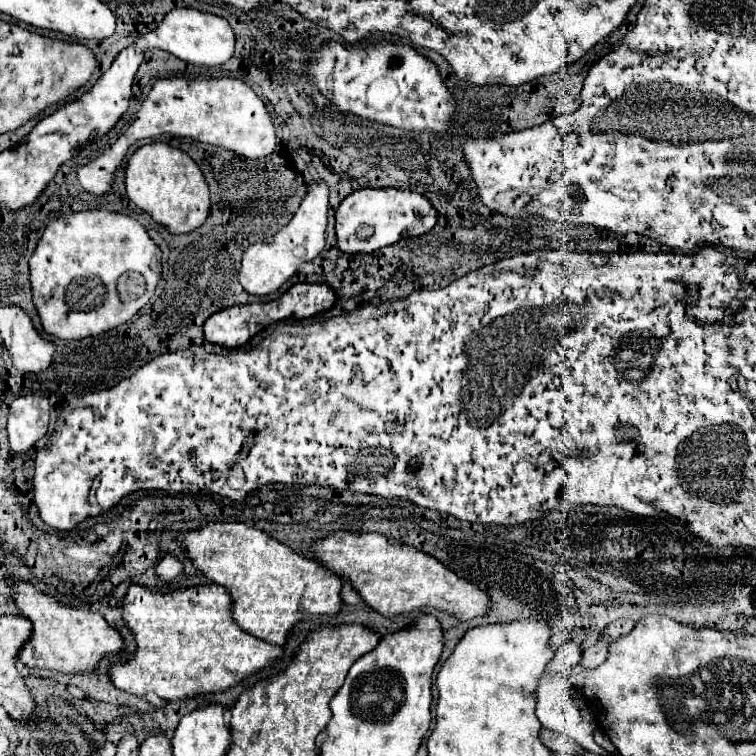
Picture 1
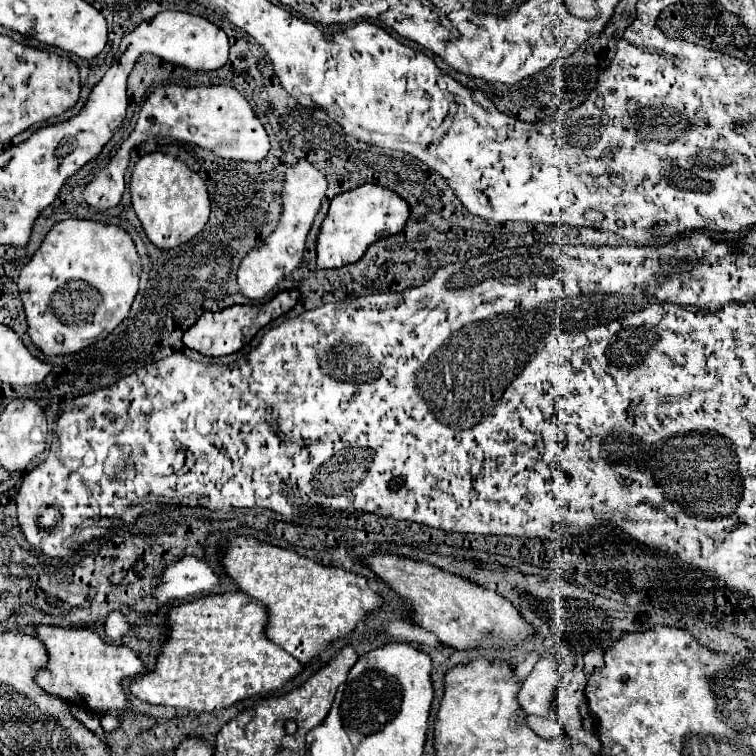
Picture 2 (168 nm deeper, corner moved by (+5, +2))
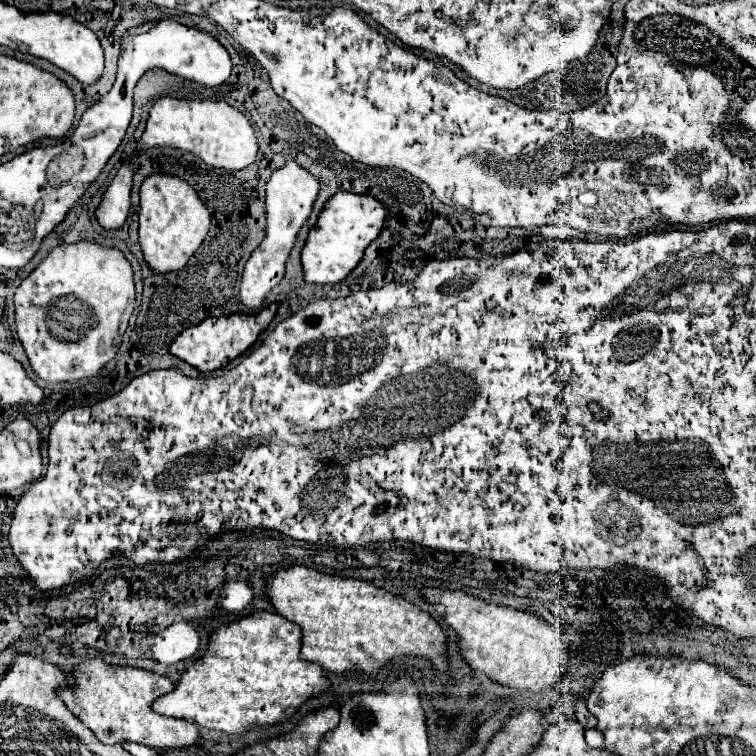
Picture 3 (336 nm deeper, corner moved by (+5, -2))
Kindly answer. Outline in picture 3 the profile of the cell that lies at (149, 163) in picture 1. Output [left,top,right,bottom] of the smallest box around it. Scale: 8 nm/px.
[140,174,210,274]

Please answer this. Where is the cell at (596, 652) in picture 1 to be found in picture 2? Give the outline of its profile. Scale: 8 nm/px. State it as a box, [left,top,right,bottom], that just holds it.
[556,670,602,752]

